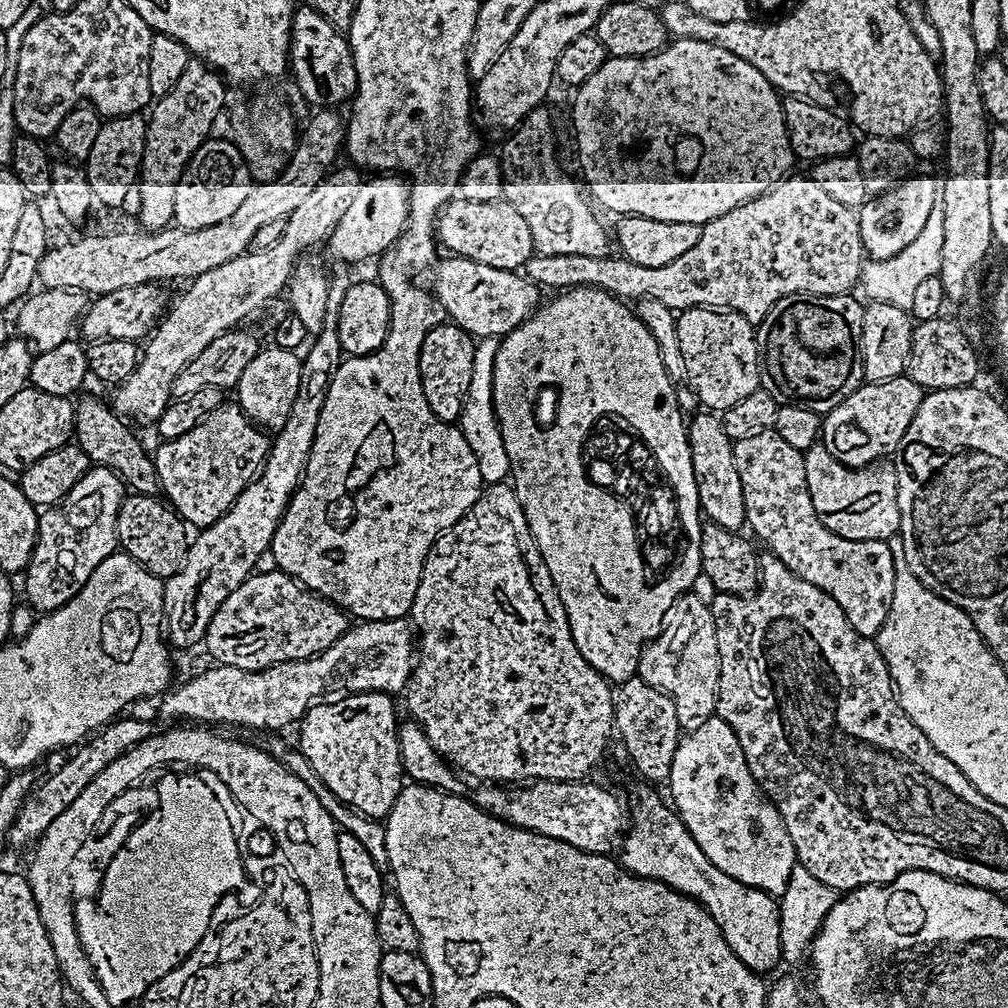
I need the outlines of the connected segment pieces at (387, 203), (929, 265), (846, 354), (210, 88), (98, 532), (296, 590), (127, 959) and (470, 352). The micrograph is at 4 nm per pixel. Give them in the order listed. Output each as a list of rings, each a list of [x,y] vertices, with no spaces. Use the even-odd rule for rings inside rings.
[[[376,174],[371,178],[373,180],[365,179],[361,183],[358,194],[346,209],[346,214],[338,218],[338,226],[334,226],[326,241],[329,254],[344,264],[356,264],[371,256],[383,256],[404,233],[404,226],[408,222],[409,185],[396,174]]]
[[[937,202],[930,210],[930,218],[926,218],[926,226],[918,233],[918,238],[906,246],[906,250],[898,250],[894,258],[885,260],[865,259],[860,269],[859,287],[864,287],[869,301],[890,302],[890,306],[910,309],[910,301],[914,298],[916,287],[926,278],[940,275],[942,262],[942,234],[944,233],[944,205]]]
[[[794,294],[774,302],[766,318],[758,325],[758,332],[762,337],[763,375],[767,379],[768,376],[772,379],[771,387],[778,393],[781,401],[794,402],[798,406],[806,406],[806,410],[827,414],[860,387],[864,380],[860,353],[864,304],[856,301],[854,297],[852,294],[842,296]]]
[[[192,58],[186,70],[182,70],[174,90],[151,105],[146,116],[146,146],[138,177],[141,229],[159,232],[173,223],[176,183],[182,178],[184,167],[198,146],[202,146],[213,135],[212,127],[224,108],[224,87],[226,81],[217,69],[211,68],[203,60]]]
[[[92,466],[59,504],[39,513],[36,545],[22,576],[27,603],[37,613],[47,614],[70,602],[86,586],[97,566],[117,551],[116,523],[125,495],[126,485],[112,469]]]
[[[279,570],[271,571],[257,571],[247,580],[243,580],[238,590],[234,590],[230,598],[226,598],[222,606],[218,606],[214,618],[210,618],[210,626],[202,644],[203,647],[208,647],[216,664],[238,666],[238,670],[262,670],[282,662],[305,660],[334,646],[334,642],[338,642],[338,638],[342,638],[342,634],[348,631],[350,616],[344,609],[317,596],[315,592],[299,584],[293,576]]]
[[[189,770],[182,774],[182,778],[164,780],[164,788],[161,791],[163,793],[164,805],[162,805],[162,808],[164,809],[164,814],[157,813],[152,820],[149,820],[143,826],[138,826],[128,835],[126,847],[118,853],[116,864],[112,866],[112,870],[108,873],[108,880],[101,886],[98,897],[98,912],[100,908],[101,914],[104,915],[102,931],[104,932],[104,964],[109,970],[108,992],[112,992],[112,1000],[116,1000],[116,1004],[120,1004],[120,1000],[128,1000],[128,996],[133,996],[136,1000],[136,992],[140,992],[140,988],[144,988],[144,984],[148,984],[148,980],[154,982],[156,976],[165,976],[175,972],[182,961],[188,959],[188,955],[191,952],[194,952],[200,944],[205,943],[206,937],[204,935],[209,935],[210,914],[213,904],[216,904],[216,895],[218,895],[218,889],[214,886],[214,873],[212,873],[214,865],[212,864],[212,859],[219,854],[225,856],[227,860],[232,860],[236,852],[237,843],[234,840],[234,826],[230,822],[229,814],[226,811],[226,802],[220,797],[220,792],[217,790],[216,785],[204,781],[197,776],[195,771]],[[163,824],[168,828],[175,824],[178,830],[174,831],[173,834],[162,836]]]
[[[451,322],[434,326],[434,330],[426,334],[420,351],[422,394],[426,394],[426,402],[439,420],[459,421],[471,382],[476,346],[477,341],[470,333]]]

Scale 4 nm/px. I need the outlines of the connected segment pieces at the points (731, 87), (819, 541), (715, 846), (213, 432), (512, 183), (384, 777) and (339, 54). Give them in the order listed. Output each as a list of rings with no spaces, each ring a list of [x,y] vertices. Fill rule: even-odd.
[[[676,38],[653,56],[613,56],[605,60],[597,72],[590,74],[590,78],[586,78],[586,82],[579,85],[575,92],[572,128],[576,131],[576,148],[580,151],[584,176],[588,179],[587,191],[590,196],[592,191],[591,199],[597,205],[600,203],[602,207],[609,208],[620,216],[641,216],[662,222],[694,222],[703,226],[709,220],[734,210],[734,206],[761,196],[773,183],[774,177],[783,177],[791,169],[788,167],[794,164],[792,148],[788,145],[788,131],[784,125],[782,100],[777,89],[773,88],[772,83],[757,68],[750,66],[750,62],[742,62],[742,58],[730,54],[730,50],[722,50],[722,46],[717,44]]]
[[[775,430],[754,434],[754,438],[742,438],[732,446],[734,466],[742,482],[742,494],[746,502],[746,524],[756,531],[755,539],[764,540],[771,555],[777,556],[794,574],[806,582],[818,586],[846,614],[850,626],[860,636],[875,637],[884,627],[890,614],[890,602],[894,598],[894,578],[896,577],[896,559],[890,554],[887,540],[847,540],[834,534],[818,518],[814,502],[810,502],[810,490],[806,486],[806,466],[804,453],[794,450]]]
[[[713,714],[698,727],[681,735],[666,787],[672,791],[671,803],[681,822],[690,830],[694,842],[698,842],[702,854],[706,854],[706,858],[710,858],[710,862],[714,862],[718,870],[730,874],[730,878],[742,882],[748,888],[769,892],[774,898],[784,895],[790,874],[798,863],[796,847],[794,842],[790,842],[790,834],[776,805],[764,795],[763,788],[756,783],[744,757],[740,740],[726,721]]]
[[[220,404],[218,410],[210,410],[208,417],[198,426],[194,426],[194,430],[186,430],[186,434],[178,438],[157,443],[157,448],[154,448],[160,489],[167,503],[176,515],[193,529],[209,528],[211,524],[218,522],[218,518],[222,518],[222,514],[226,514],[226,510],[236,501],[241,490],[256,477],[256,473],[264,464],[264,459],[268,457],[269,443],[265,429],[253,424],[239,404]]]
[[[544,106],[535,108],[529,116],[524,117],[519,127],[509,135],[513,136],[505,142],[504,149],[499,149],[500,165],[504,171],[503,199],[508,200],[510,206],[522,214],[522,218],[526,218],[526,226],[530,226],[532,235],[532,247],[539,255],[578,254],[586,258],[602,258],[610,252],[609,233],[608,236],[604,233],[603,226],[592,213],[593,205],[586,199],[582,188],[580,193],[579,186],[570,177],[556,176],[560,172],[560,164],[556,161],[556,144],[552,141],[552,116],[546,109]]]
[[[386,692],[344,694],[313,704],[298,724],[298,747],[314,766],[314,774],[338,794],[343,804],[373,818],[387,817],[406,776],[400,763],[400,733],[392,700]]]
[[[297,7],[292,13],[292,38],[288,45],[288,58],[290,61],[290,76],[296,79],[296,88],[309,100],[312,106],[340,106],[343,102],[351,101],[356,91],[356,71],[352,48],[348,44],[348,37],[341,29],[336,28],[318,10]]]

